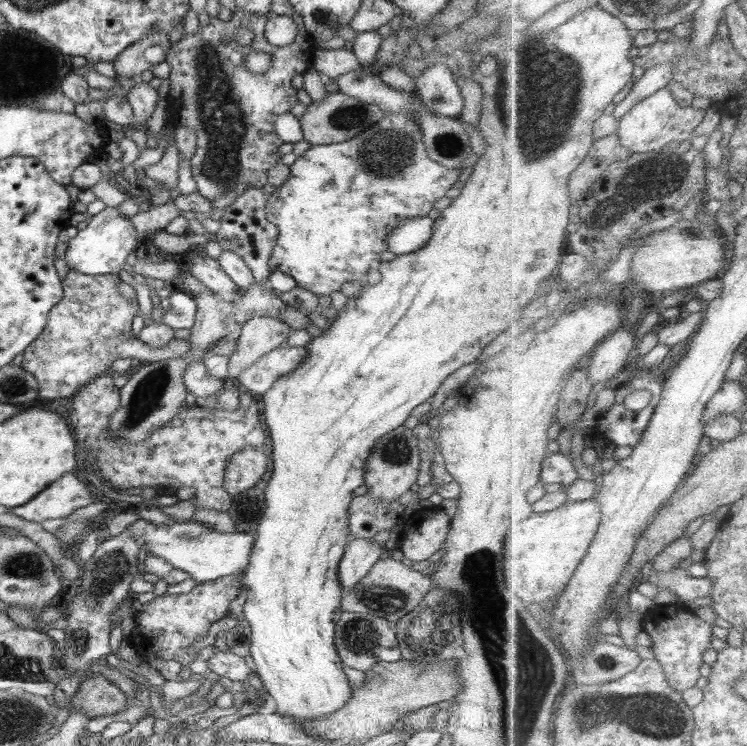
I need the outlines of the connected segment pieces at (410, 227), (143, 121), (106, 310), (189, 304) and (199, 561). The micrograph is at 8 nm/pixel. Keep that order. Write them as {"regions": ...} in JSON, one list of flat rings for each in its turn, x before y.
{"regions":[[[428,215,410,218,396,225,396,229,388,233,386,246,390,252,398,256,410,254,430,242,432,229,434,229,434,220]],[[140,76,134,79,138,83,128,89,128,94,125,96,132,109,134,109,134,122,129,126,135,130,146,130,148,127,147,120,151,118,159,100,158,92,150,86,150,83,143,82]],[[70,271,63,281,62,301,50,310,46,327,39,338,24,350,21,367,28,371,39,384,39,396,43,399,56,400,73,397,84,385,112,368,112,362,118,358,133,358,136,364,151,363,172,358,180,358,191,352,191,342,174,338,170,344,161,348,153,348,139,340,133,334,133,320,140,314,136,299,126,299,119,294,117,285,122,282,118,275,91,276,80,272]],[[176,292,176,294,171,294,168,300,170,300,170,308,166,310,162,324,166,324,174,331,192,329,196,322,196,299,187,293]],[[141,518,132,522,127,528,134,534,134,539,140,546,144,544,149,554,164,558,164,560,172,564,174,568,184,570,190,577,194,578,196,584,210,582,222,577,227,577,228,575,243,574,246,567,248,567,254,541,254,534,252,533,238,531,218,532,218,530,212,530,210,526,206,526,206,524,194,520,158,524,151,523]]]}

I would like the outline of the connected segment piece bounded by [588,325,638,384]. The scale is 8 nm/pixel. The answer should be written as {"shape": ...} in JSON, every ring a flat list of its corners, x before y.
{"shape":[[628,325,606,338,595,350,591,368,588,370,594,384,612,380,629,366,630,354,636,348,636,334,630,332]]}

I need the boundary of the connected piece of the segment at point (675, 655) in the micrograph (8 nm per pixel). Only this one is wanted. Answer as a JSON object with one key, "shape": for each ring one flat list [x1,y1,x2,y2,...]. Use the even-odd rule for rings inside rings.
{"shape":[[679,607,677,613,667,613,661,618,656,616,652,620,643,621,643,625,645,632,652,636,652,650,668,673,668,681,672,682,672,686,681,693,695,687,702,678,700,668,704,662,704,654,713,646,715,623,706,622,693,610]]}

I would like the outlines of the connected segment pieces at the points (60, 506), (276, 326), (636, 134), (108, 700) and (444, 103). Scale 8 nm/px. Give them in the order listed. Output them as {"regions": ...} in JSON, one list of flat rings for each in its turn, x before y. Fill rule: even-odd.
{"regions":[[[68,472,36,494,30,502,10,509,10,512,24,520,40,523,50,518,68,517,77,508,92,502,96,502,96,492,91,484,82,482,73,472]],[[260,316,246,321,241,331,235,335,237,346,235,354,229,357,226,381,237,384,240,371,250,367,258,357,285,344,292,330,290,325,278,318]],[[666,87,644,99,635,109,622,117,619,135,622,144,635,153,647,153,652,150,660,151,672,142,691,140,696,129,704,122,707,114,707,109,694,108,693,105,682,106,674,95,674,91]],[[97,668,92,677,82,680,75,695,70,700,72,709,84,709,90,718,116,714,128,707,128,696,116,687,106,675,102,675]],[[438,62,426,67,414,80,415,93,430,112,456,118,460,116,464,98,446,64]]]}

